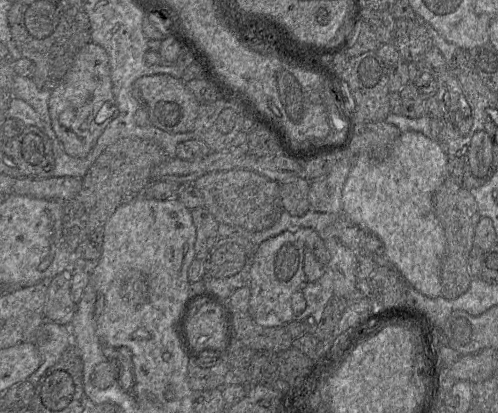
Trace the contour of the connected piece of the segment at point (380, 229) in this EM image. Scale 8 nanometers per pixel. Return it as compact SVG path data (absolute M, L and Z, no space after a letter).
M404 131L401 132L399 137L392 144L390 152L386 157L373 158L369 154L360 154L351 166L342 189L342 213L369 233L378 236L385 247L385 262L389 263L402 276L409 286L414 287L417 291L428 297L441 296L441 267L446 248L446 237L443 227L433 212L433 194L448 175L448 157L442 150L439 141L437 139L430 139L417 131Z

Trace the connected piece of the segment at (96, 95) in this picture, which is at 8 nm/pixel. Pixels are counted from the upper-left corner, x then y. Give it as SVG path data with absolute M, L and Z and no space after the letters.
M89 42L79 50L60 84L52 90L48 109L52 129L64 151L74 158L86 157L106 126L118 115L109 56L101 46Z

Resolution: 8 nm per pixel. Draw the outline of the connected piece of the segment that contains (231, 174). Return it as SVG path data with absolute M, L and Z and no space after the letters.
M245 169L214 171L194 182L203 195L204 207L218 223L240 226L250 232L271 228L283 212L280 184L256 172Z

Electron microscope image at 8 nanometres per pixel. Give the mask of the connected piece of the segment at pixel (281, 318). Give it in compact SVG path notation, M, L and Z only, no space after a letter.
M300 228L295 231L284 231L281 234L269 238L263 241L259 246L256 247L254 260L250 269L250 300L248 314L262 326L285 326L291 321L303 321L313 313L319 313L328 301L334 296L334 283L332 279L332 273L329 268L329 253L324 243L321 234L317 233L311 228Z

